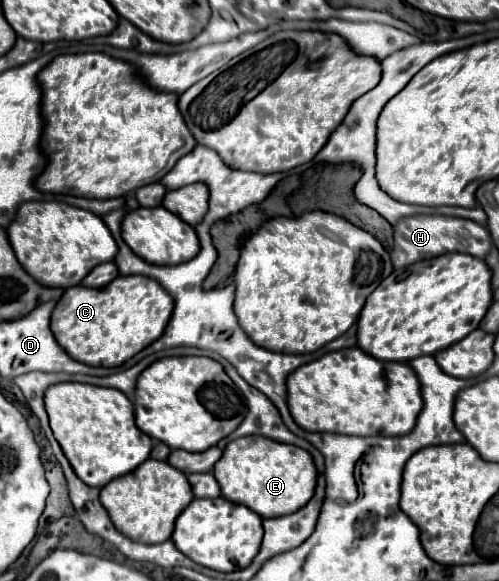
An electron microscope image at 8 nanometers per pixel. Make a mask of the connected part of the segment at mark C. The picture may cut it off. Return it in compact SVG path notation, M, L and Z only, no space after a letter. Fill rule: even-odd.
M118 276L106 288L72 286L58 300L50 328L56 342L88 366L122 366L128 358L158 340L172 316L174 300L148 276Z

